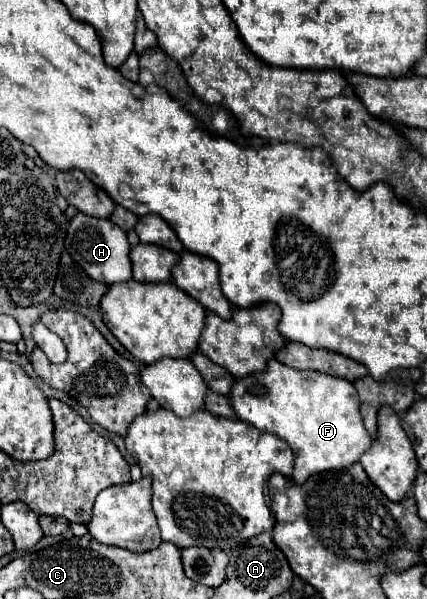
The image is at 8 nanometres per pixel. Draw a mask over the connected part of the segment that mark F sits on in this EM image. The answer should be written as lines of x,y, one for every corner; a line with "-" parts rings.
274,359
274,363
268,363
268,371
238,379
230,401
242,421
290,445
294,451
292,479
300,485
316,473
352,467
360,461
364,451
372,447
372,437
360,415
358,391
346,379
320,375
316,371
296,371

